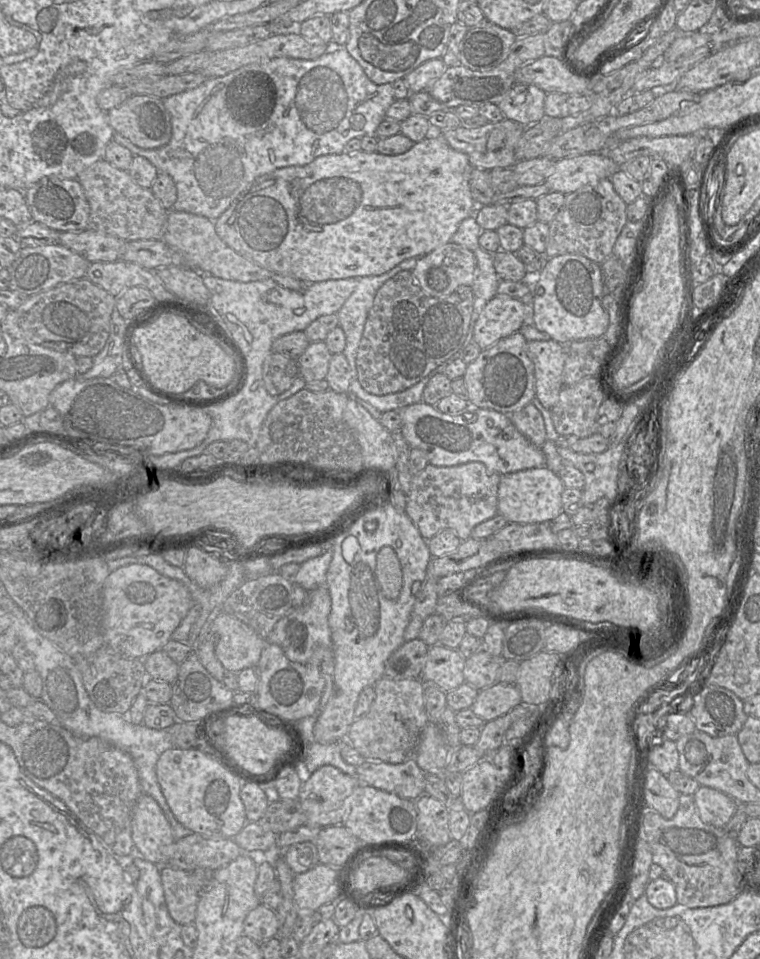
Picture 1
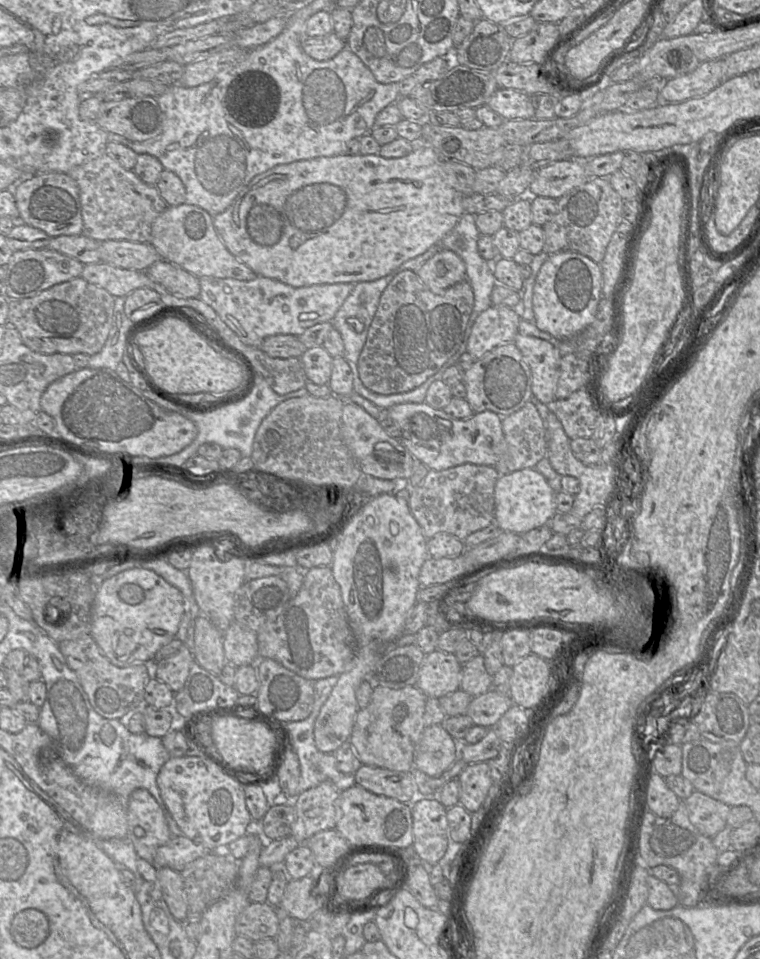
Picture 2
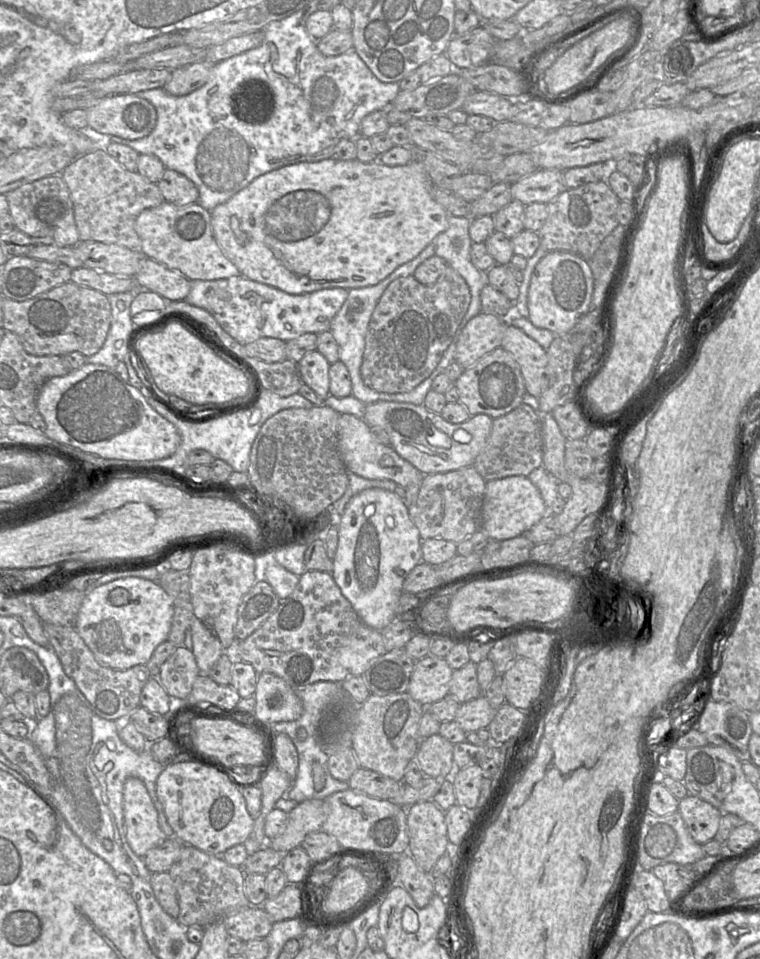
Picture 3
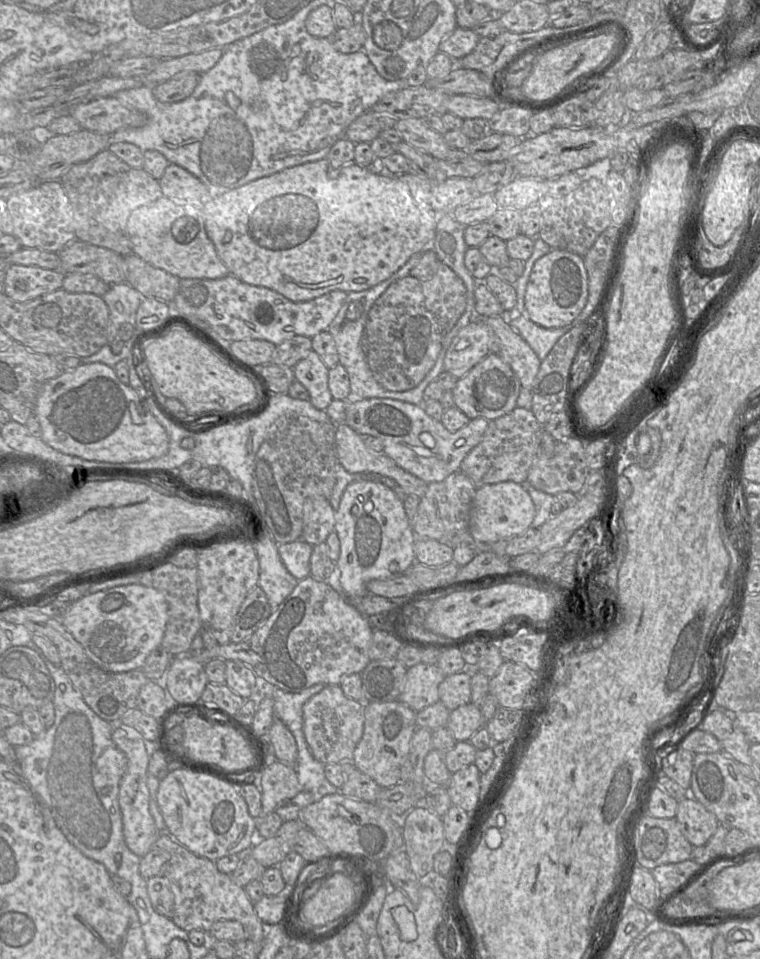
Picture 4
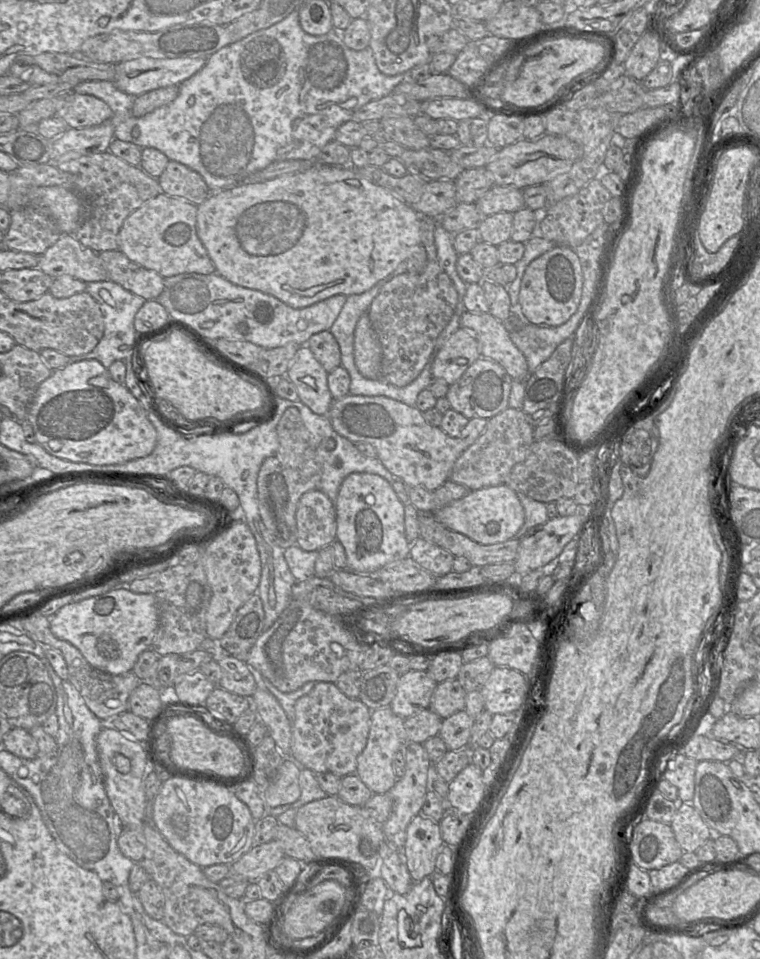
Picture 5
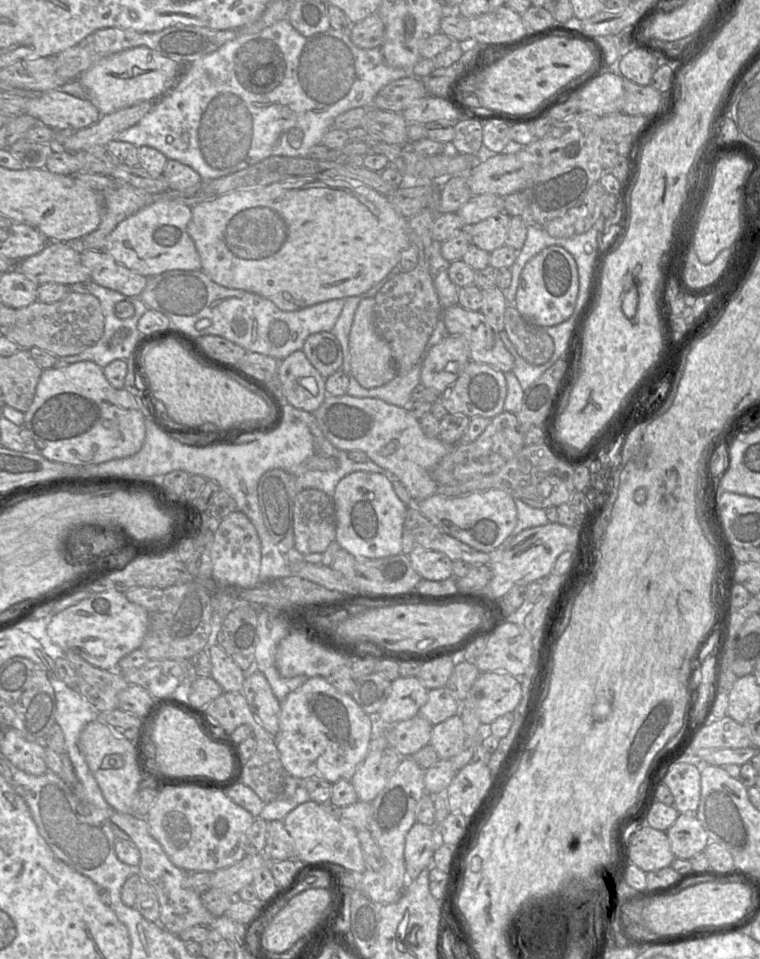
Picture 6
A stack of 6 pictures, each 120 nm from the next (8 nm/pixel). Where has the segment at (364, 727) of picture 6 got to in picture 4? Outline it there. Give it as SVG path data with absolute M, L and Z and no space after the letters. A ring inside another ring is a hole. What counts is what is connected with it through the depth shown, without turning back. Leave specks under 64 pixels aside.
M326 685L303 706L303 732L312 755L321 763L352 761L363 735L364 705L346 696L339 685Z

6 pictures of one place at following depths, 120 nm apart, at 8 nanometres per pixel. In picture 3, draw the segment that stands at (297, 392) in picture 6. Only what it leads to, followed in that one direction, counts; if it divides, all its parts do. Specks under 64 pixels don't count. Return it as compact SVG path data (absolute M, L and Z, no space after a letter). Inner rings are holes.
M318 350L308 352L298 362L298 372L302 383L308 385L322 399L330 395L330 365Z

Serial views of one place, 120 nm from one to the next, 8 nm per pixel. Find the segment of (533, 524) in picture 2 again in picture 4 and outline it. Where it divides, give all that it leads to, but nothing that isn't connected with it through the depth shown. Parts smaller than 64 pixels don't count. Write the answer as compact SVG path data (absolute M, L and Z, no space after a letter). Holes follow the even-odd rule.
M504 481L477 488L472 501L469 532L477 542L494 543L525 532L533 522L536 510L530 495L521 484Z

